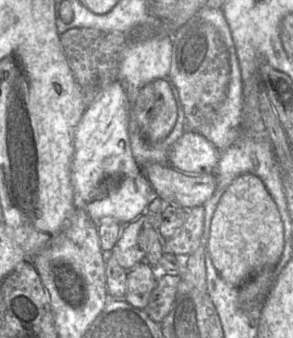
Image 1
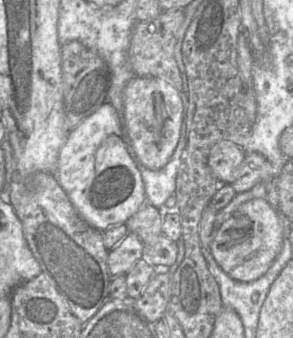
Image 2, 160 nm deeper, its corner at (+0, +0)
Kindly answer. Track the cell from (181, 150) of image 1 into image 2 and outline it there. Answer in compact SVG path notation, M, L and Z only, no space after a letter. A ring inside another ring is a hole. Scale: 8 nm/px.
M223 140L217 142L209 151L208 165L216 179L231 184L233 175L246 156L246 152L237 144Z

